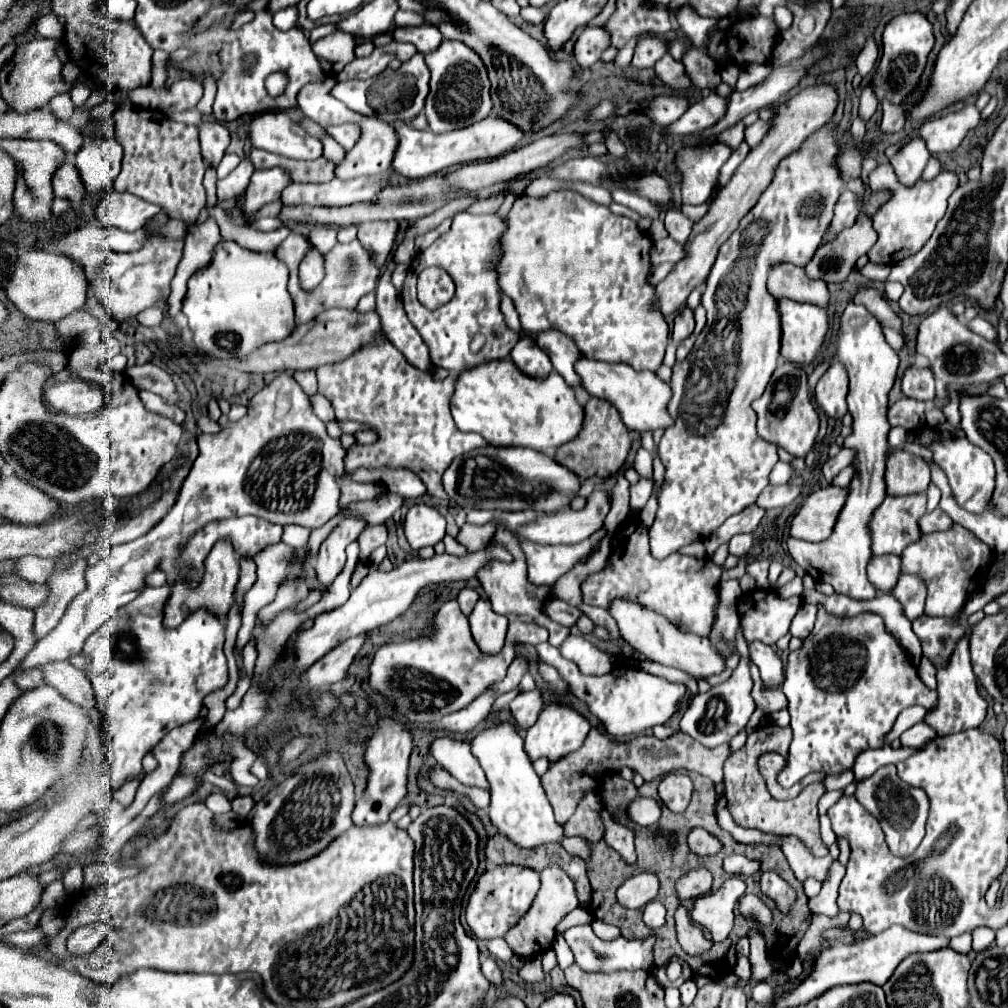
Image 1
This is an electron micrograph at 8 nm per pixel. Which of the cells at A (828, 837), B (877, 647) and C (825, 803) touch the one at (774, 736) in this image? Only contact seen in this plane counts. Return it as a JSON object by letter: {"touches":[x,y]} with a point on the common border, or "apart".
{"A":{"touches":[820,834]},"B":{"touches":[790,742]},"C":{"touches":[818,802]}}

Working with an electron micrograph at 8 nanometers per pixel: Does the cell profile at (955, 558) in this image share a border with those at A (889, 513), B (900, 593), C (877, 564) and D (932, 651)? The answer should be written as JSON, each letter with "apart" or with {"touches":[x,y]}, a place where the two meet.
{"A":{"touches":[910,544]},"B":{"touches":[923,582]},"C":{"touches":[901,564]},"D":{"touches":[938,616]}}

